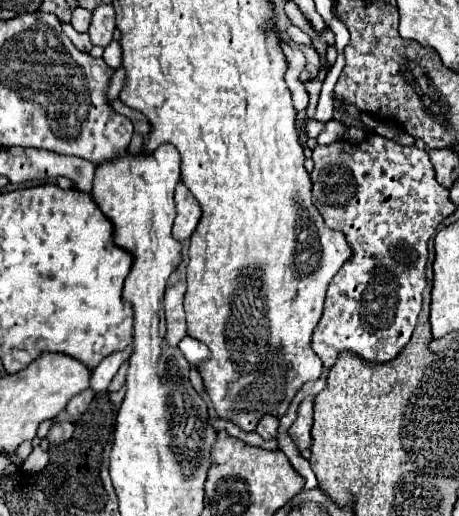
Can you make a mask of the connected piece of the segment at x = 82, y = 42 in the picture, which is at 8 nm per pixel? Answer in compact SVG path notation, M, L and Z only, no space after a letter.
M68 22L64 24L64 32L66 32L66 36L74 42L74 46L76 46L78 50L82 50L82 52L90 52L90 50L92 50L92 42L90 42L90 38L88 38L86 32L76 32Z

